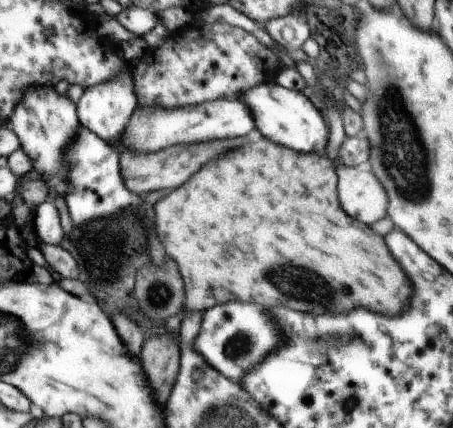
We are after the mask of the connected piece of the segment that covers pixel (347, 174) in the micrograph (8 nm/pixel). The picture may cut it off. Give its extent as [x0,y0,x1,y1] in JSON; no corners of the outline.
[338,165,388,224]

